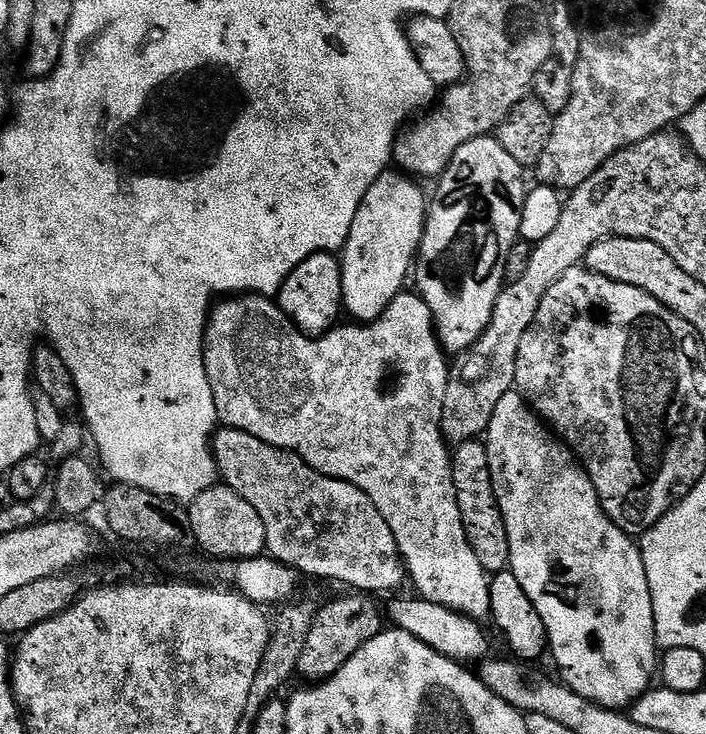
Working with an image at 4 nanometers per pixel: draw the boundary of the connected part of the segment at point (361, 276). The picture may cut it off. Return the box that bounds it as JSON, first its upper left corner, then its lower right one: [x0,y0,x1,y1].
[340,172,428,323]

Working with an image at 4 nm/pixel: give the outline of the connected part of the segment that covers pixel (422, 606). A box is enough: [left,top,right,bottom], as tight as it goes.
[386,598,489,662]

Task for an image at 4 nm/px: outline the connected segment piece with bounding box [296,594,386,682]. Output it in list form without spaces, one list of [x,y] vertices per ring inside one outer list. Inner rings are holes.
[[[364,594],[348,595],[352,596],[332,600],[317,611],[316,620],[306,638],[306,646],[302,646],[302,654],[296,663],[297,673],[308,679],[305,681],[323,682],[330,679],[367,640],[377,636],[385,627],[385,617],[372,601],[375,599]]]

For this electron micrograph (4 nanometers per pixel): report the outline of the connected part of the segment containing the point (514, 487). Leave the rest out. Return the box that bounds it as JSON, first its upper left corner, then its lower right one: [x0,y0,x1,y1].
[486,390,658,710]

